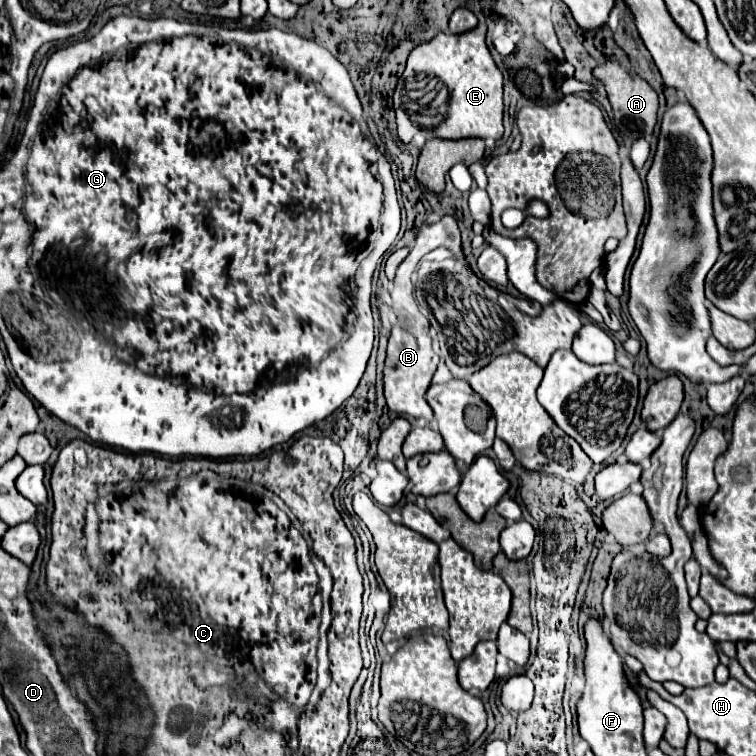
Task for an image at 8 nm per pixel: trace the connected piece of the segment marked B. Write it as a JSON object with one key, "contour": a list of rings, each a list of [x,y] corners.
{"contour":[[[393,325],[387,359],[383,369],[383,393],[389,411],[397,415],[423,417],[427,423],[433,421],[433,411],[425,401],[425,391],[431,385],[431,377],[439,365],[439,355],[433,351],[431,341],[427,341],[427,333],[419,333],[419,329],[407,329],[407,325]]]}

